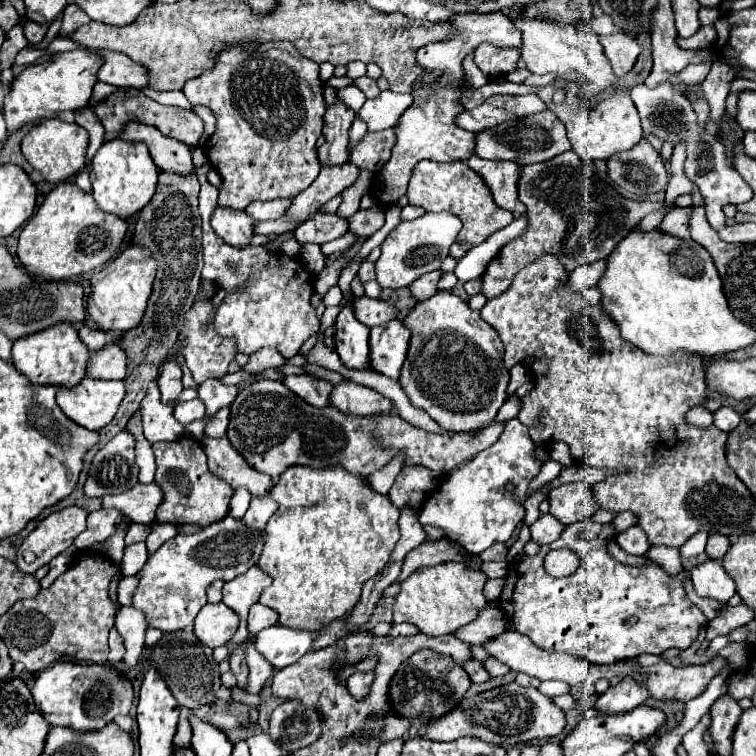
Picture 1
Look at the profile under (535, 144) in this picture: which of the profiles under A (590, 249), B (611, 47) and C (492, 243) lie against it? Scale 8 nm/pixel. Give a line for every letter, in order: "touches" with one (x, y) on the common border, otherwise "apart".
A: touches (547, 160)
B: apart
C: apart

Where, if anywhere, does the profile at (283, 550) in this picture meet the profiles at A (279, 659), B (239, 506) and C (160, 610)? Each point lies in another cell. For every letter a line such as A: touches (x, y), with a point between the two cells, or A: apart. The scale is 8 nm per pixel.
A: touches (299, 629)
B: apart
C: touches (263, 547)

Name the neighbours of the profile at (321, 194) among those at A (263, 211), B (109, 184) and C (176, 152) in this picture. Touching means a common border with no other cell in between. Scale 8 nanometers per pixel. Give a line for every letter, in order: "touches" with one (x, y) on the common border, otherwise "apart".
A: touches (289, 206)
B: apart
C: apart

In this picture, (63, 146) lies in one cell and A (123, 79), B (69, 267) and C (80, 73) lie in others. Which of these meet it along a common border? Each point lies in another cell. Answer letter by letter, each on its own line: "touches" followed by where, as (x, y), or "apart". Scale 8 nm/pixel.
A: apart
B: touches (64, 181)
C: touches (46, 118)

